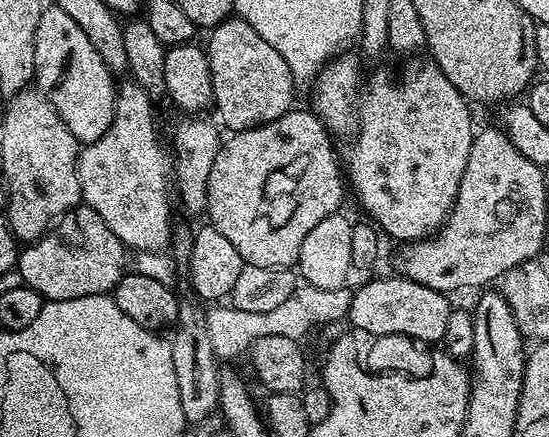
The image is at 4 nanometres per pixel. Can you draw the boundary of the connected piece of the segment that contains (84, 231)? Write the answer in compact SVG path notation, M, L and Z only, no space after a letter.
M79 205L67 211L61 219L55 222L54 226L35 239L33 243L27 243L19 250L18 266L16 275L19 275L21 282L27 287L36 289L43 300L55 303L56 301L72 301L76 297L92 297L93 295L110 295L114 286L122 280L124 268L127 266L128 257L127 248L123 247L120 237L104 225L104 217L96 213L96 209Z

